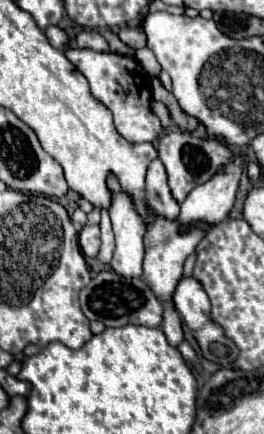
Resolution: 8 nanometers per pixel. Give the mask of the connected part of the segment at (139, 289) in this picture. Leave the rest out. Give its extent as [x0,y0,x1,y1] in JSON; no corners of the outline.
[80,271,164,327]

